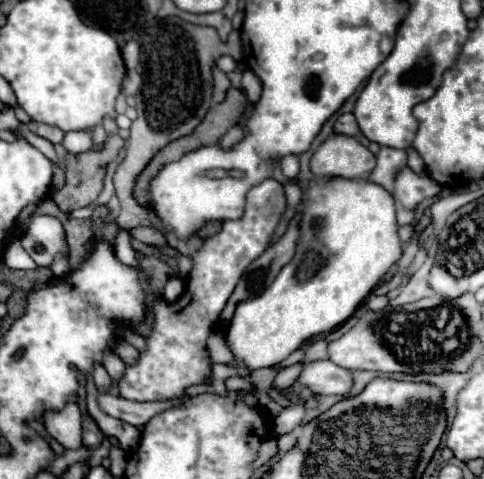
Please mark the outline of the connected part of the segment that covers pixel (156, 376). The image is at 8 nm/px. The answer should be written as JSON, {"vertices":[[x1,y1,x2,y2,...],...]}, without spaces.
{"vertices":[[268,178,248,192,246,212,242,220,222,222,222,230,216,236,204,240,200,252,192,256,194,268,190,272,190,280,182,298,174,304,158,302,150,310,154,314,154,328,152,334,146,336,148,350,140,354,136,366,126,368,126,374,118,382,122,398,136,402,180,398,184,388,192,384,202,384,212,374,212,360,206,350,206,336,218,320,246,266,268,248,270,238,278,228,284,212,284,188,274,178]]}

